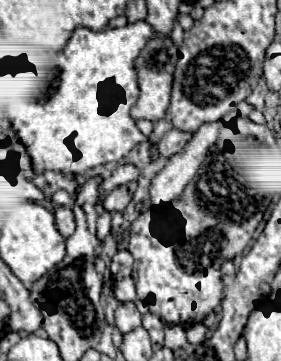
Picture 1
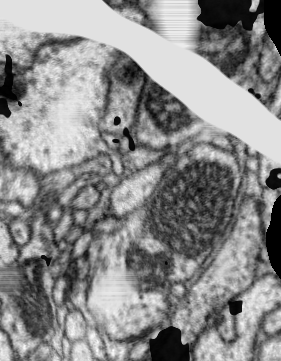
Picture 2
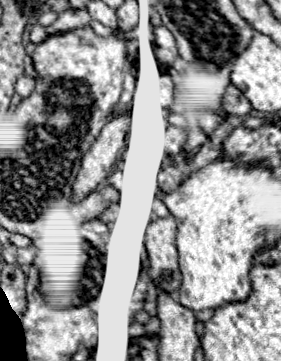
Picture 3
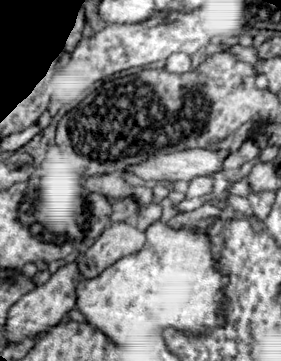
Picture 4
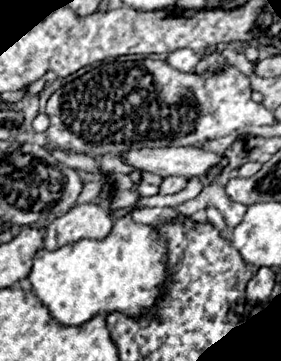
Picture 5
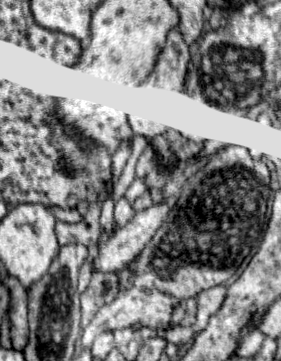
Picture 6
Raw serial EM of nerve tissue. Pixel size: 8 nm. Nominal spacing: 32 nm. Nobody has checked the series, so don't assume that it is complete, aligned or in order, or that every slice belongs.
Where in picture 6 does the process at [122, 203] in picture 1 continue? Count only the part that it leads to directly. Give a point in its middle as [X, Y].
[123, 213]

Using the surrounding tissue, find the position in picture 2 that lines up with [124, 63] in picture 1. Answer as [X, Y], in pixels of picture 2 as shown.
[96, 73]

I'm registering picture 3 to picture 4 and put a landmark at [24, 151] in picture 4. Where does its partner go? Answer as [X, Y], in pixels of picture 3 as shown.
[1, 262]

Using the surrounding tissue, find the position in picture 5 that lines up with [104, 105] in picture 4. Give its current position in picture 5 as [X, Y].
[99, 84]

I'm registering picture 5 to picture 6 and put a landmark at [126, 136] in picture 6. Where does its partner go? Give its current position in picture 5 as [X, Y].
[121, 227]

